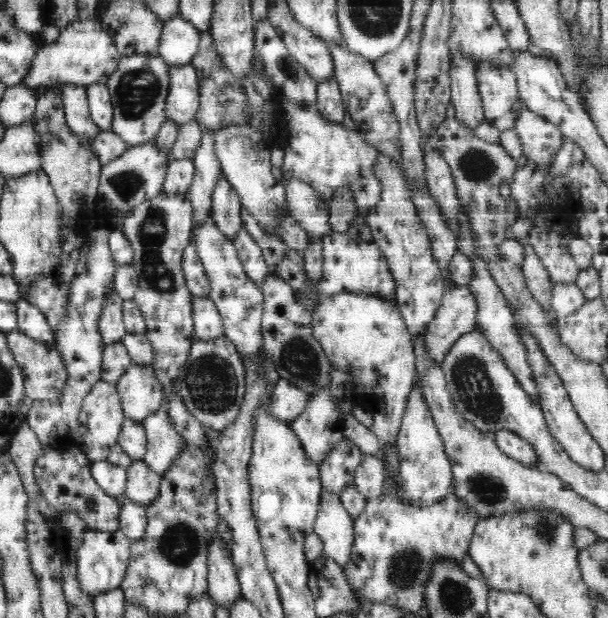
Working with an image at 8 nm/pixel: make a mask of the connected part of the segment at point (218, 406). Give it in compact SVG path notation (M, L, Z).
M224 335L218 340L202 342L196 339L190 347L191 353L186 361L186 378L182 379L177 392L182 396L182 401L187 410L201 423L202 428L208 427L222 432L226 427L234 423L241 410L246 391L246 368L242 356L238 354L236 346Z

